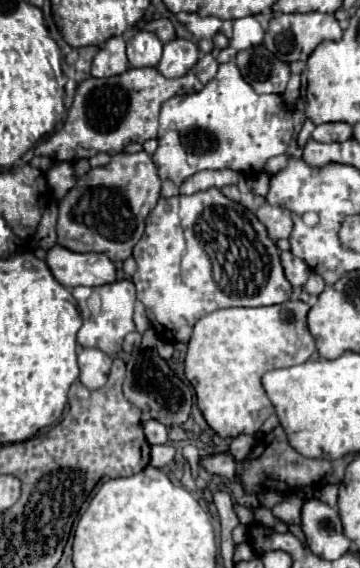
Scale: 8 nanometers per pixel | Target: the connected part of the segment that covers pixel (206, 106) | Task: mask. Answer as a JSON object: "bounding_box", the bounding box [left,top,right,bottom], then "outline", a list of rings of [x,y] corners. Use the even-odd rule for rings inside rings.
{"bounding_box":[152,62,294,186],"outline":[[[234,62],[220,64],[218,74],[194,94],[184,94],[178,98],[170,98],[170,102],[162,104],[160,110],[160,128],[158,128],[158,148],[152,154],[152,160],[158,168],[158,176],[162,180],[172,180],[180,186],[186,178],[202,170],[236,170],[240,174],[258,174],[264,170],[268,158],[284,154],[292,142],[294,122],[292,112],[286,106],[284,98],[278,94],[256,94],[250,84],[244,82],[240,70]]]}

